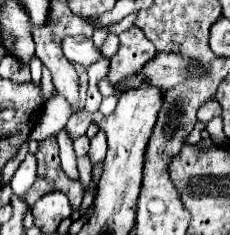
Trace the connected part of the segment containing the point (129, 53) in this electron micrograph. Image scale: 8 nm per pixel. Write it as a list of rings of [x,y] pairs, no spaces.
[[[130,27],[120,33],[120,49],[110,59],[110,83],[120,83],[126,79],[124,73],[138,73],[156,53],[156,47],[144,37],[140,27]]]

